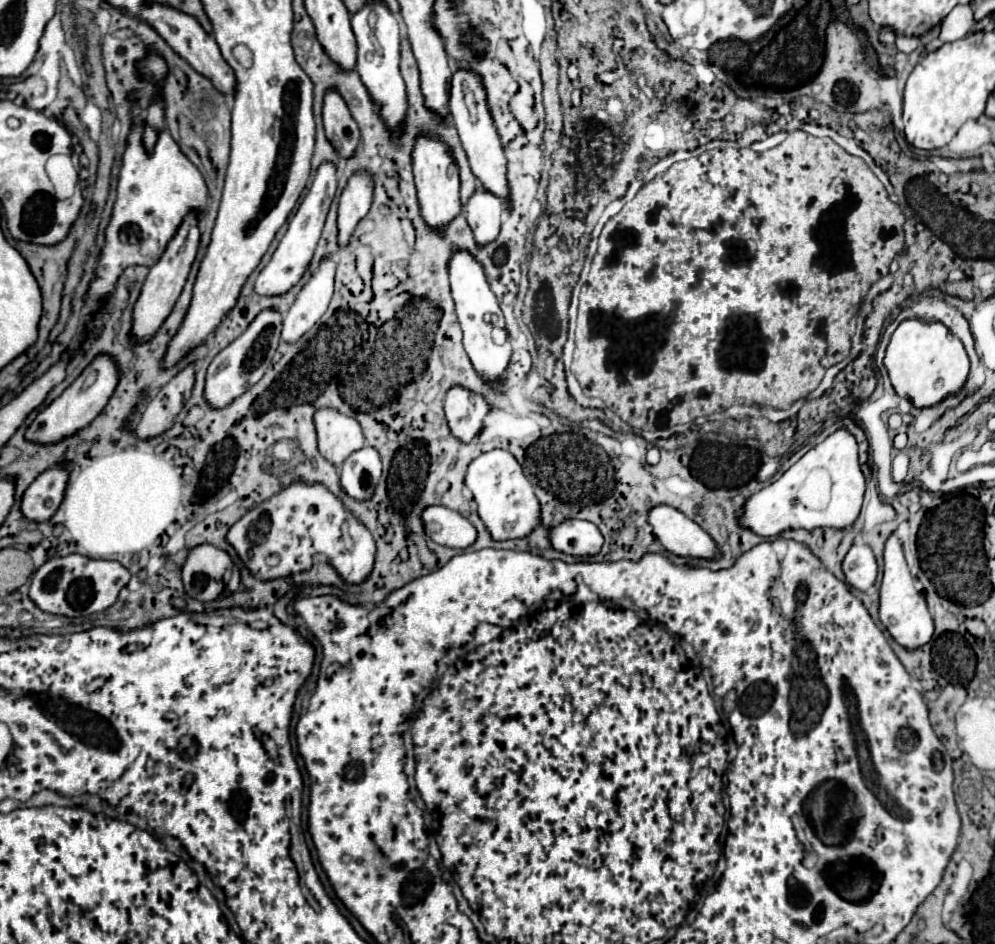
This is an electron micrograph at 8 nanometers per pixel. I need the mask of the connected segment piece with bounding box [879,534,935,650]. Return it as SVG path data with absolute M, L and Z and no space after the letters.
M893 534L885 544L885 572L881 582L881 598L879 598L879 620L889 630L893 640L907 650L917 650L925 646L933 638L933 618L927 610L925 598L915 590L911 572L907 568L903 548Z

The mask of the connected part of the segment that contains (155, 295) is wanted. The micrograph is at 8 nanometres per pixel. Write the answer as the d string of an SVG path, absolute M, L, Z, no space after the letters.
M191 212L185 222L181 224L179 232L175 234L175 238L167 244L167 250L163 254L163 258L149 270L149 276L145 278L143 290L133 306L133 338L137 338L137 342L147 342L149 338L153 338L153 334L159 330L159 326L165 322L165 318L171 314L185 282L191 270L191 264L195 260L197 254L197 246L199 246L199 230L197 230L197 214Z

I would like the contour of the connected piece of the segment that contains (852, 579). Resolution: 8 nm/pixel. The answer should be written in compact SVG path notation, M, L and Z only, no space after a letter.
M867 546L851 548L847 556L843 558L843 574L851 588L855 590L867 590L875 584L877 578L877 562L873 556L873 550Z

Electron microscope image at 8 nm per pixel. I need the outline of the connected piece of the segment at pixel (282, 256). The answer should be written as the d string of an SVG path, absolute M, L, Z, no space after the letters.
M323 162L319 166L319 170L317 170L317 176L313 180L305 200L301 202L299 210L291 218L285 236L281 238L277 250L273 252L273 258L261 270L261 274L257 276L257 280L255 280L255 292L257 294L261 294L261 296L283 296L301 280L301 276L305 274L307 266L311 264L315 246L319 242L319 236L321 236L321 230L323 230L323 224L325 224L325 216L327 216L331 200L335 196L335 188L337 188L335 166L331 162Z

